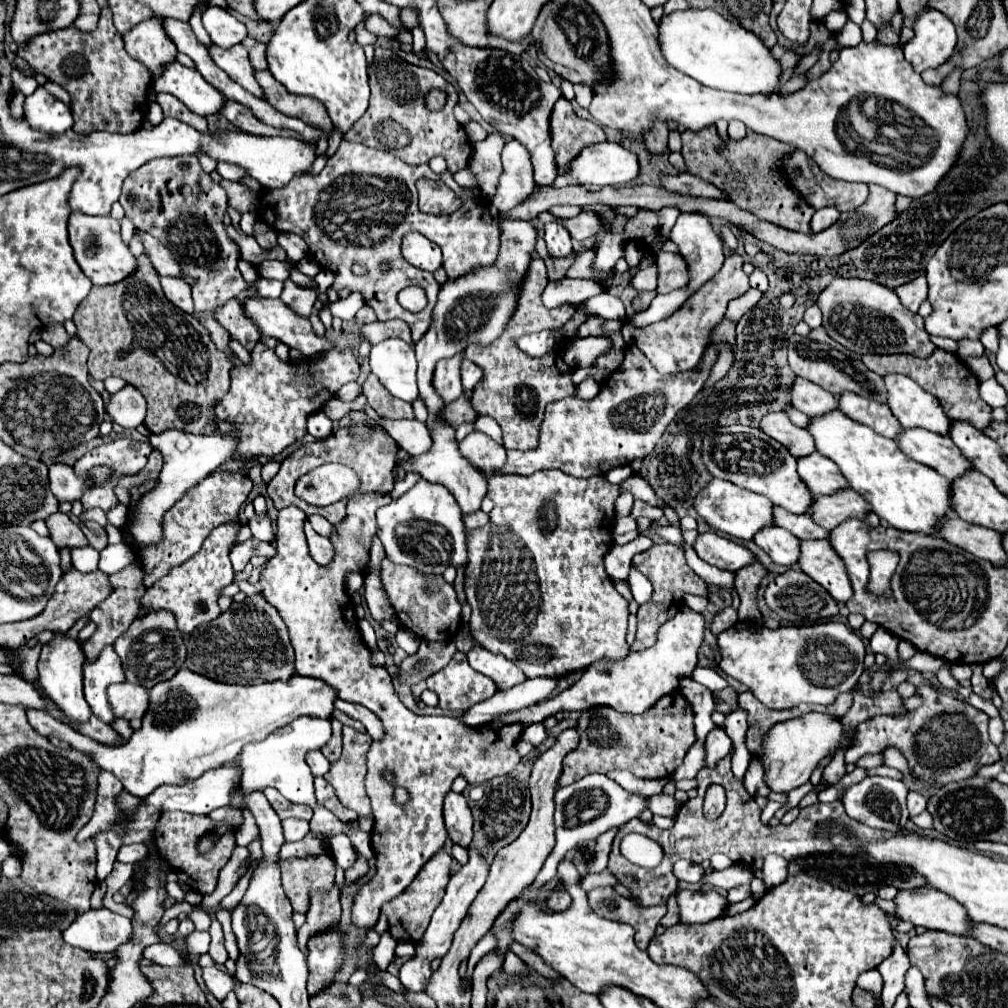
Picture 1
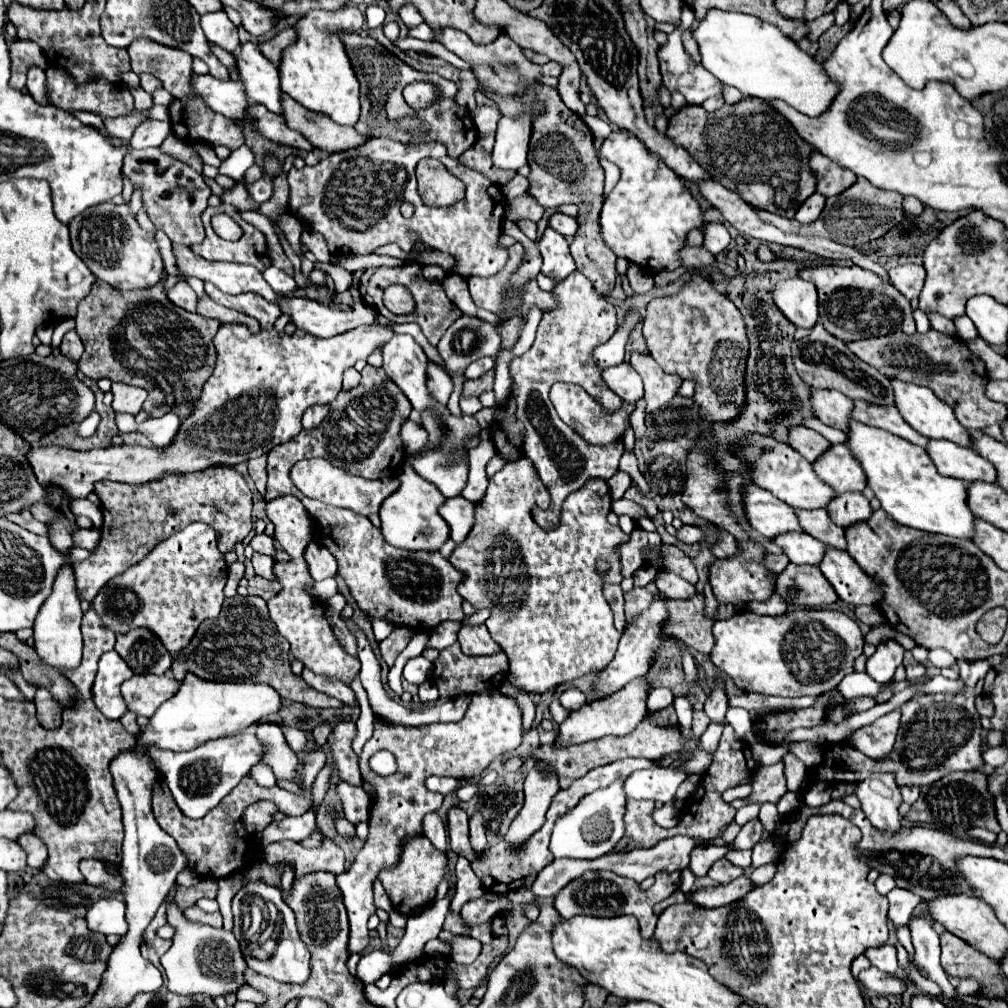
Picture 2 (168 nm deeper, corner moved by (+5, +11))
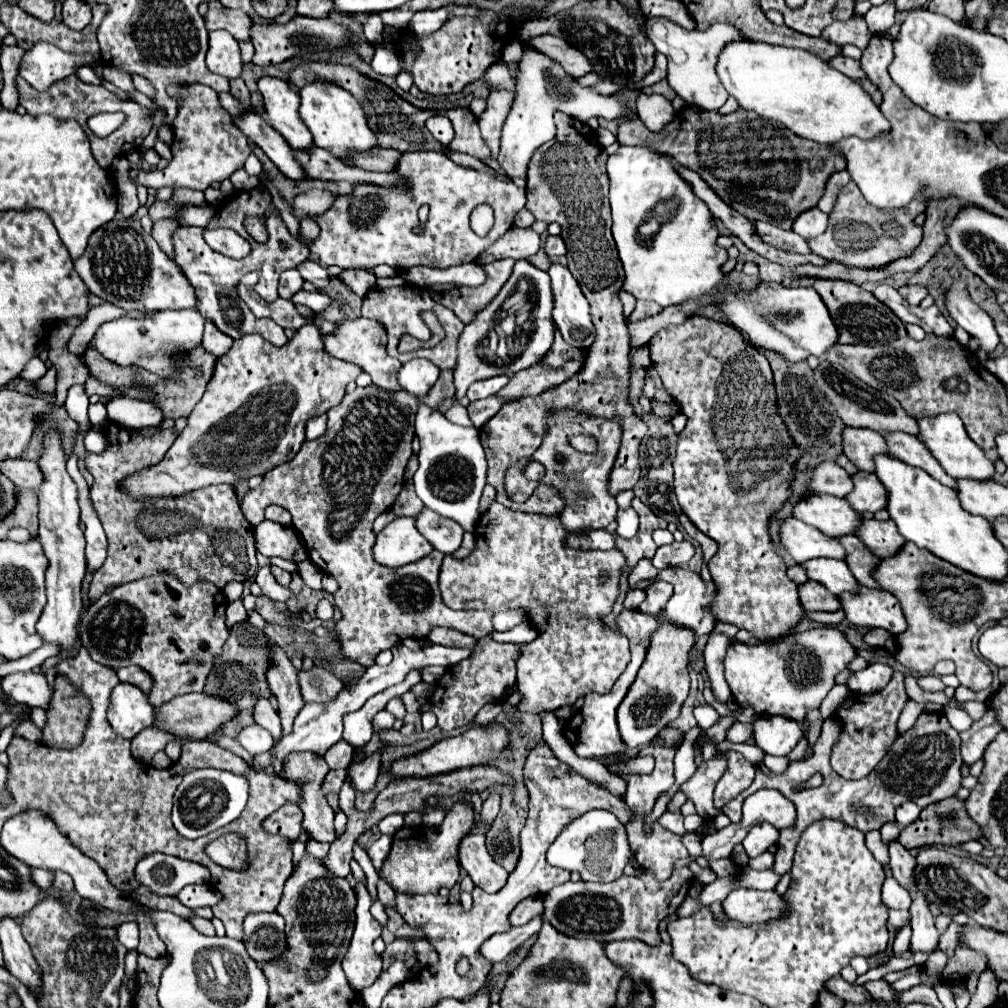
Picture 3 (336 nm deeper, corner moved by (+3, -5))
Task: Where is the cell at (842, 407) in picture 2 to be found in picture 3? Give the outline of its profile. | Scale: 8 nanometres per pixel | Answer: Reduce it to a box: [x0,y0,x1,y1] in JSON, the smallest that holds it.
[842,426,886,472]

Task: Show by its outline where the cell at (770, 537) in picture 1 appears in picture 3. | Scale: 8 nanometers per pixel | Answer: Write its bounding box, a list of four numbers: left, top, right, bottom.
[802,558,858,594]

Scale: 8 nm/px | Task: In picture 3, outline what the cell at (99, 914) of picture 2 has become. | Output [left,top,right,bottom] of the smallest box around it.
[116,922,138,950]

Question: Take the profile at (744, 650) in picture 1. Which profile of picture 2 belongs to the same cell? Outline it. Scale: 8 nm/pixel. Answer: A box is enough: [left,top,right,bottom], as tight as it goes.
[710,610,864,698]

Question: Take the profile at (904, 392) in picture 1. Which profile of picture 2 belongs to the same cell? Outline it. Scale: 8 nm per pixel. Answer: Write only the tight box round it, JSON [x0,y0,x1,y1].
[892,380,972,448]

